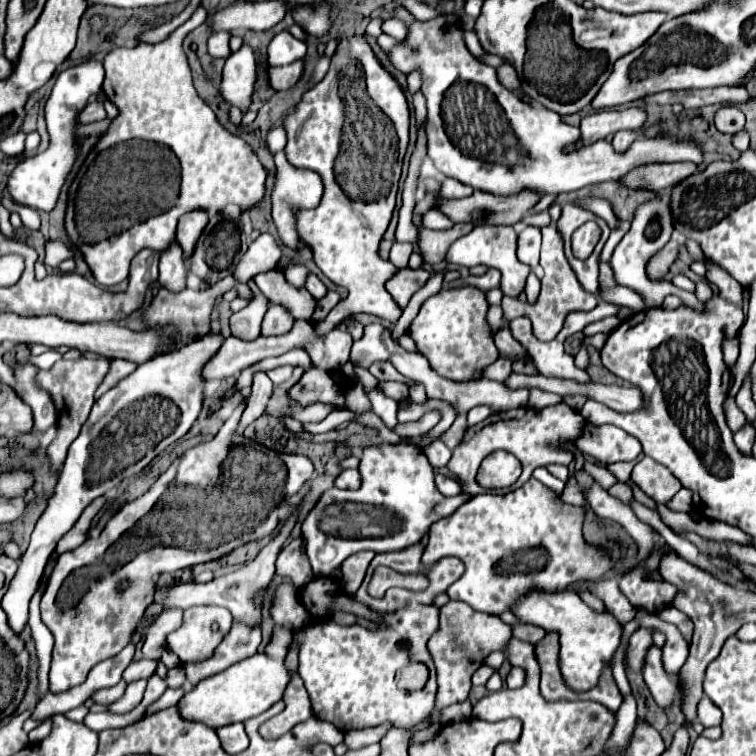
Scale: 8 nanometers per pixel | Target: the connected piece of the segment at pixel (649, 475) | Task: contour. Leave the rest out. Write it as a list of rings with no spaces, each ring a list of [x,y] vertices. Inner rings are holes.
[[[650,460],[636,464],[632,482],[654,502],[668,502],[676,494],[676,490],[682,488],[678,478],[674,478],[666,466]]]

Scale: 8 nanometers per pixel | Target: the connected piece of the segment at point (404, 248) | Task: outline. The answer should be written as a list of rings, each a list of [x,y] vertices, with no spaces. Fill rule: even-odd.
[[[395,242],[389,253],[389,260],[398,269],[406,268],[410,254],[412,254],[412,246],[408,242]]]

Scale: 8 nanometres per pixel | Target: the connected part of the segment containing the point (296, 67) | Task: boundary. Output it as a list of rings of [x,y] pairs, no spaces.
[[[302,60],[290,64],[290,66],[262,66],[264,74],[266,74],[266,86],[272,90],[286,90],[292,84],[296,84],[296,80],[302,74]]]

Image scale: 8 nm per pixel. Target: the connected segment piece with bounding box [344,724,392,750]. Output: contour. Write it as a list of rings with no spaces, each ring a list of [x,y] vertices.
[[[380,724],[378,728],[364,728],[364,730],[346,732],[346,734],[344,734],[344,744],[346,744],[350,750],[360,750],[360,748],[364,748],[364,746],[370,746],[370,744],[380,742],[382,736],[384,736],[390,728],[392,728],[390,724]]]

